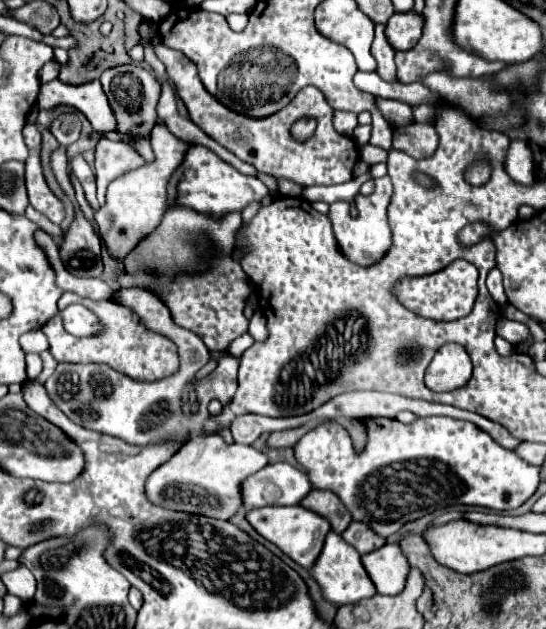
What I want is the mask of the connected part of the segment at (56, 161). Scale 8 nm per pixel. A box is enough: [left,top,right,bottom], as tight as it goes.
[51,149,75,203]

